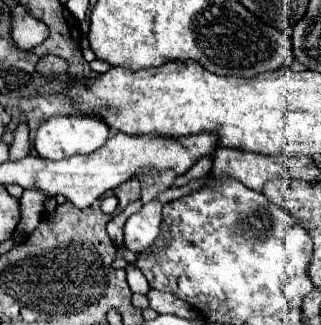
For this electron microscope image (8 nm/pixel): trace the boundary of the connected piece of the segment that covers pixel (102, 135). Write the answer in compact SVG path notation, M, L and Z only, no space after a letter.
M51 115L35 133L33 147L45 159L63 159L67 155L87 154L101 147L109 137L109 127L97 117L85 115Z

